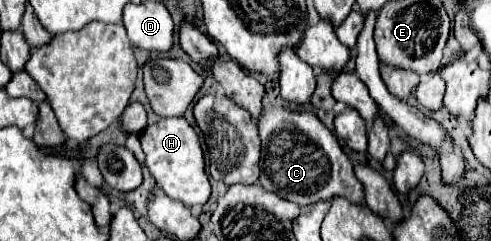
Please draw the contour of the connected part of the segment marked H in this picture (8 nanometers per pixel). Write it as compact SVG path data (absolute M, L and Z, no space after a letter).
M167 117L155 125L149 125L139 135L143 153L147 155L147 169L155 177L155 183L177 201L183 201L187 207L201 207L207 203L211 185L205 173L203 151L199 145L199 137L193 127L183 117Z

